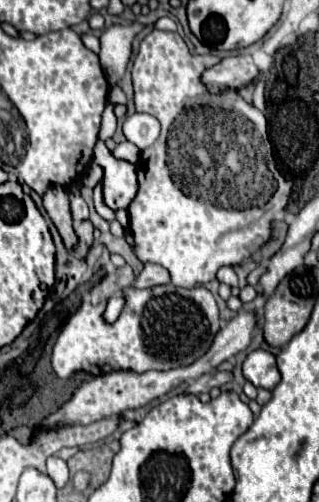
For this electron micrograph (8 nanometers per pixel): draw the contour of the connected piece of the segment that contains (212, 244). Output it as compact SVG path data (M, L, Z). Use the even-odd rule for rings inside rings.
M153 29L149 35L143 37L141 45L139 45L139 53L133 61L131 67L131 77L133 77L133 91L135 91L135 109L139 113L149 113L153 117L159 119L161 123L161 135L159 139L147 147L145 151L141 151L141 159L137 163L137 177L139 177L139 191L135 195L135 199L129 205L129 227L133 231L133 253L143 263L154 262L163 265L169 275L171 275L171 283L177 287L195 287L195 285L203 285L209 283L211 279L215 279L215 273L219 267L223 265L239 265L243 259L247 259L253 251L257 251L259 247L263 247L269 241L271 235L271 217L275 213L273 205L287 205L289 195L291 195L291 181L287 177L283 177L275 165L275 157L271 155L271 141L267 139L267 119L265 115L255 109L253 105L245 103L243 97L237 91L227 91L227 93L211 93L201 75L207 67L213 67L215 63L219 63L219 57L213 55L191 55L187 43L183 41L183 37L179 33L173 31L159 31Z

